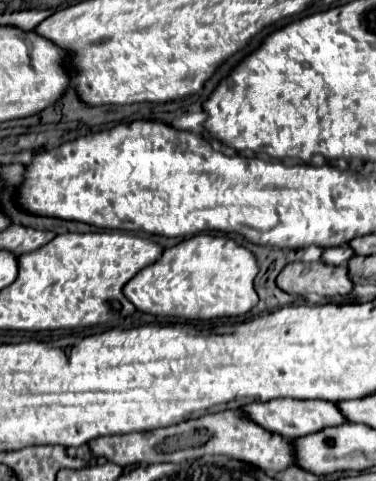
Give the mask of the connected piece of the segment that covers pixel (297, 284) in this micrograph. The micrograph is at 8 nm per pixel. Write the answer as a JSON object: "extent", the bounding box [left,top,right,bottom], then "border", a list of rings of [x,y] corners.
{"extent":[276,262,352,298],"border":[[[324,262],[286,264],[276,276],[276,286],[292,296],[320,294],[324,298],[330,298],[352,292],[352,280],[348,278],[346,264],[330,266]]]}

